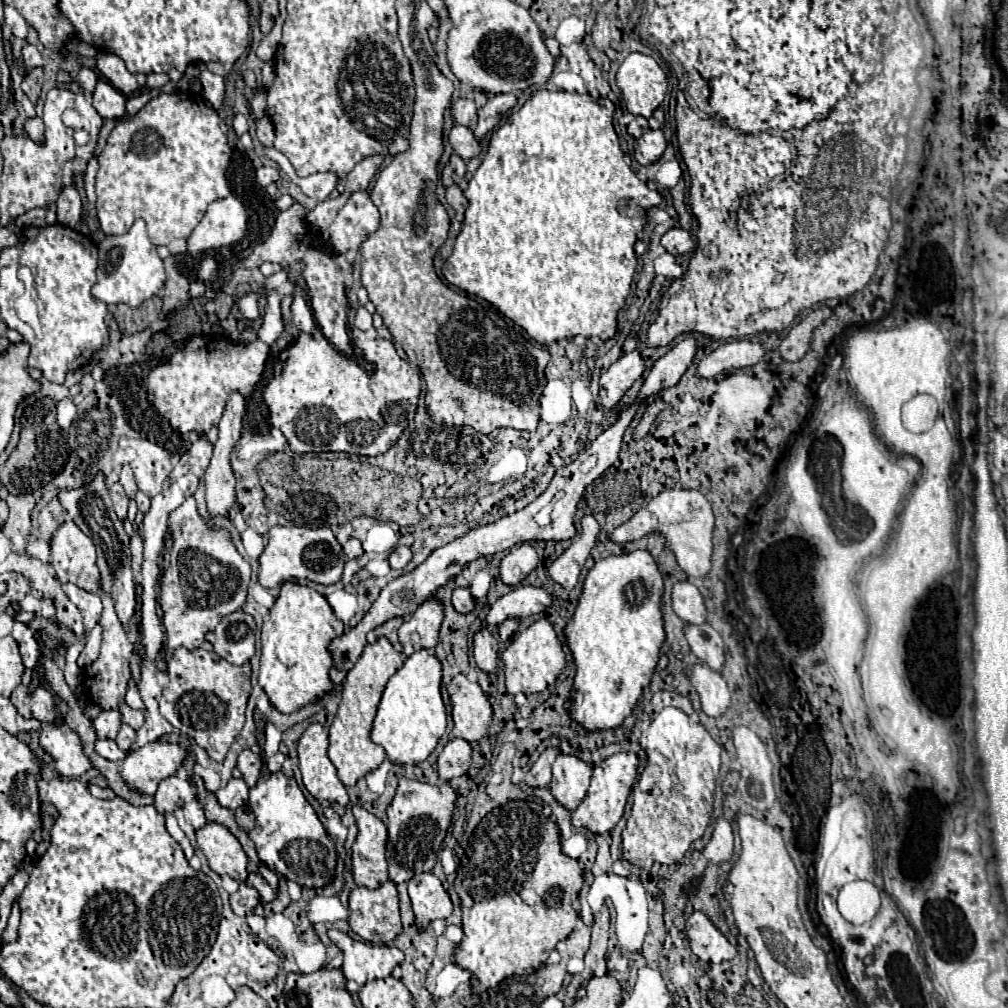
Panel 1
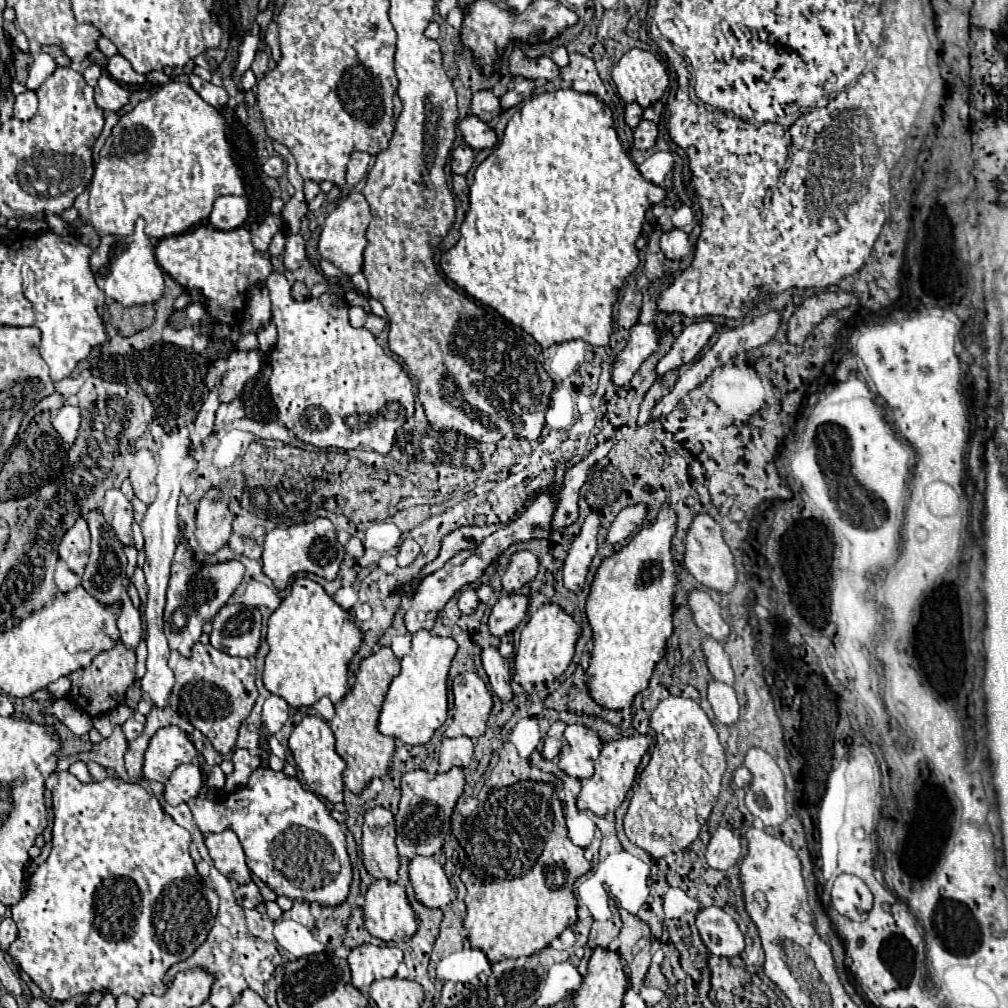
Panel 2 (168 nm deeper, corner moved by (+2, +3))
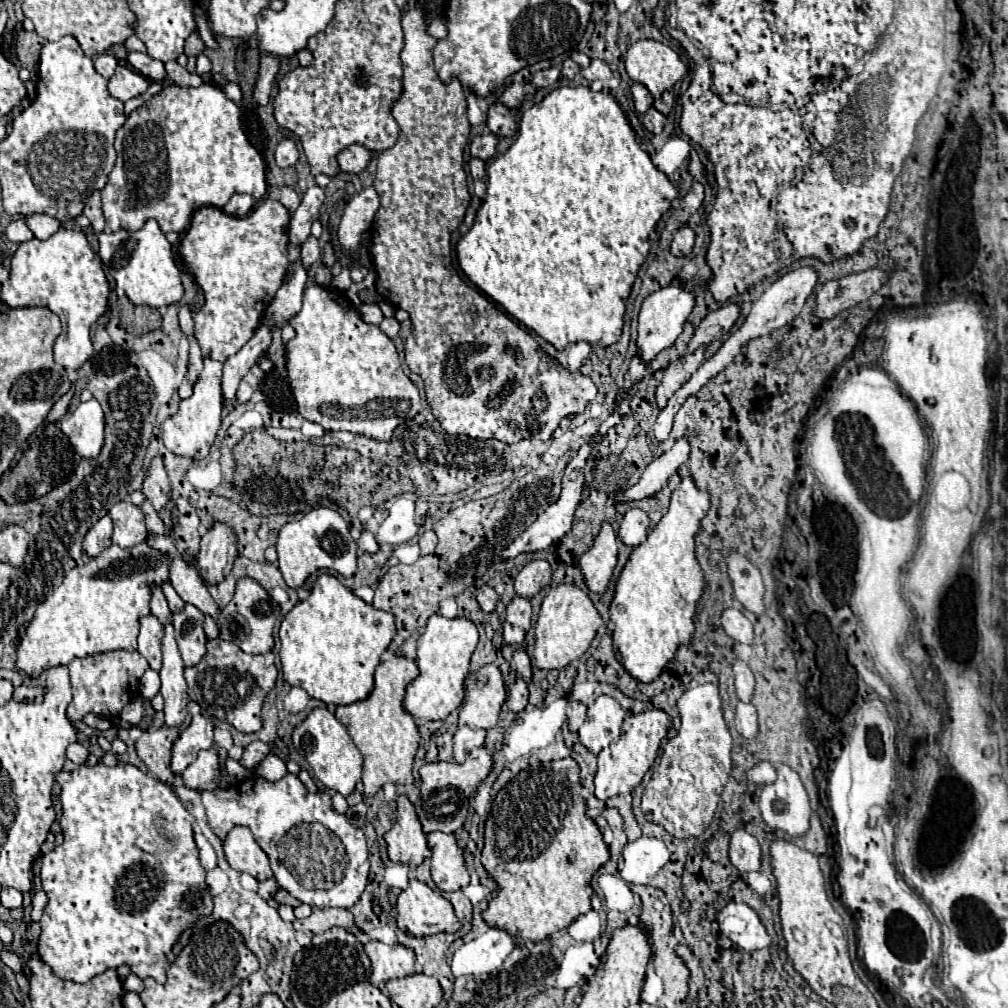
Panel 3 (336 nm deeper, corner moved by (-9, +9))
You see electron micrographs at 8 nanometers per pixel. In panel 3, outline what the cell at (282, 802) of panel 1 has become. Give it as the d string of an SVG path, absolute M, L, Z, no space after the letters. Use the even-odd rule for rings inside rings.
M293 774L279 782L255 780L249 792L221 788L201 792L213 832L225 840L233 826L247 826L257 844L267 852L279 886L311 908L355 906L369 878L363 830L351 826L345 814L333 812L329 794L311 794Z

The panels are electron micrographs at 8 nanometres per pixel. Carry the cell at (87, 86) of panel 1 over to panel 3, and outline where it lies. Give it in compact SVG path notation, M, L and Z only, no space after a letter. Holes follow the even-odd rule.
M101 54L95 58L95 70L103 76L103 78L111 78L113 72L117 68L117 58L111 54Z

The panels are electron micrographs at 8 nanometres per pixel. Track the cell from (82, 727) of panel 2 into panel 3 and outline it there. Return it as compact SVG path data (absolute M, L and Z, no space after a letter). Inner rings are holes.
M87 714L87 716L83 718L83 722L85 722L87 726L99 728L99 730L107 730L107 728L111 728L111 722L109 722L107 718L101 718L101 716L95 716L95 714Z

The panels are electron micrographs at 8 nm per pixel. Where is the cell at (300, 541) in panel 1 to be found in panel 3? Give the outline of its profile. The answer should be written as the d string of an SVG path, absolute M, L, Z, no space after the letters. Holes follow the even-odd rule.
M315 508L307 512L301 520L289 522L281 528L277 538L279 570L289 588L299 588L317 570L335 570L341 576L353 576L357 572L357 544L349 534L347 522L339 512L331 508Z

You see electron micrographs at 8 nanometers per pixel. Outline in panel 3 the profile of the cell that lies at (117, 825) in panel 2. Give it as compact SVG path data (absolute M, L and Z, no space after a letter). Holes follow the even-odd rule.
M119 762L117 766L79 766L71 772L59 772L57 782L61 784L61 806L63 806L63 816L61 816L61 830L63 830L63 844L57 846L53 852L43 856L43 868L41 868L41 880L43 880L43 890L49 896L47 908L39 920L41 924L41 936L39 936L39 956L43 962L47 962L53 972L59 978L73 980L73 982L87 982L97 974L103 974L107 968L119 968L121 964L129 964L131 972L137 974L139 978L155 978L159 984L163 984L165 970L169 966L167 954L171 952L173 944L177 942L179 934L183 928L189 928L201 914L211 914L213 910L213 898L209 896L207 884L205 884L205 870L199 862L199 850L193 840L193 822L195 818L183 808L179 798L173 794L173 790L163 784L161 780L155 780L151 774L141 772L137 766Z

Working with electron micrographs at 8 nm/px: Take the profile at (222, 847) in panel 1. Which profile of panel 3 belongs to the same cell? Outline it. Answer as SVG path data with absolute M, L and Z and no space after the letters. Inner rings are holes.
M235 826L227 834L223 846L225 846L225 856L227 856L227 862L231 868L235 868L239 872L247 872L247 874L255 876L259 882L273 876L269 858L259 848L259 844L255 842L249 828Z

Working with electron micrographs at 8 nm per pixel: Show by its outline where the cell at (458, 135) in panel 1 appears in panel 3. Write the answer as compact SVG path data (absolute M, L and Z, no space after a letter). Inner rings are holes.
M495 102L487 112L487 128L497 136L513 136L517 132L517 122L507 106Z

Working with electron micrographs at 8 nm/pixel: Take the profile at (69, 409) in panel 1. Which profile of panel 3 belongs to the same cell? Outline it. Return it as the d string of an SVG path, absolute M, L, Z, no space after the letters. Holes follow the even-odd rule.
M95 398L81 402L75 412L67 414L59 424L81 458L99 456L105 440L105 416L101 404Z

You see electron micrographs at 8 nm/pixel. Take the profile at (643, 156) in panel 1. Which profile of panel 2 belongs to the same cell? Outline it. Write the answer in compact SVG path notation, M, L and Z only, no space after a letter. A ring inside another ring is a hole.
M642 120L636 128L634 128L634 146L638 150L650 150L656 144L656 136L658 136L658 128L654 122Z

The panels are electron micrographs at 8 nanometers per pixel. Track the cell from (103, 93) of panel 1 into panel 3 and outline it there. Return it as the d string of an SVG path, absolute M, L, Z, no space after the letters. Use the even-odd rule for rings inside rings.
M117 66L115 74L109 78L109 92L121 102L141 96L147 88L149 88L149 80L127 66Z

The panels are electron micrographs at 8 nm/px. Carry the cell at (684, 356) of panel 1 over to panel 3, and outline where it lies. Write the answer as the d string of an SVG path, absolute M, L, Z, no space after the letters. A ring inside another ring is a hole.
M729 302L729 304L723 304L719 310L711 312L709 316L705 316L705 318L701 320L699 328L695 330L695 334L693 334L691 342L689 342L689 350L687 350L687 352L691 354L691 352L695 352L701 344L709 344L709 342L719 340L721 336L725 336L725 334L733 328L733 324L737 322L739 314L741 314L739 304Z

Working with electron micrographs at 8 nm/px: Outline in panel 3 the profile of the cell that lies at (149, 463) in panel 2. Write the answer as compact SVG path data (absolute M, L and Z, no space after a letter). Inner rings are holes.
M155 456L151 466L149 466L149 474L143 482L143 490L147 500L151 500L153 508L159 512L163 508L163 504L167 504L167 500L171 498L171 484L169 484L169 476L165 472L163 460L161 456Z

